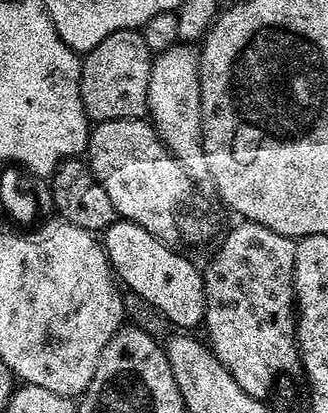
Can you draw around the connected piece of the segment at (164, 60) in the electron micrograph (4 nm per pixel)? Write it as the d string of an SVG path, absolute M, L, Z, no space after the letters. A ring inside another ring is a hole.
M179 43L153 58L148 79L148 117L160 139L170 149L170 154L191 174L201 174L206 167L202 146L202 104L200 103L200 79L198 78L198 53L189 44Z

